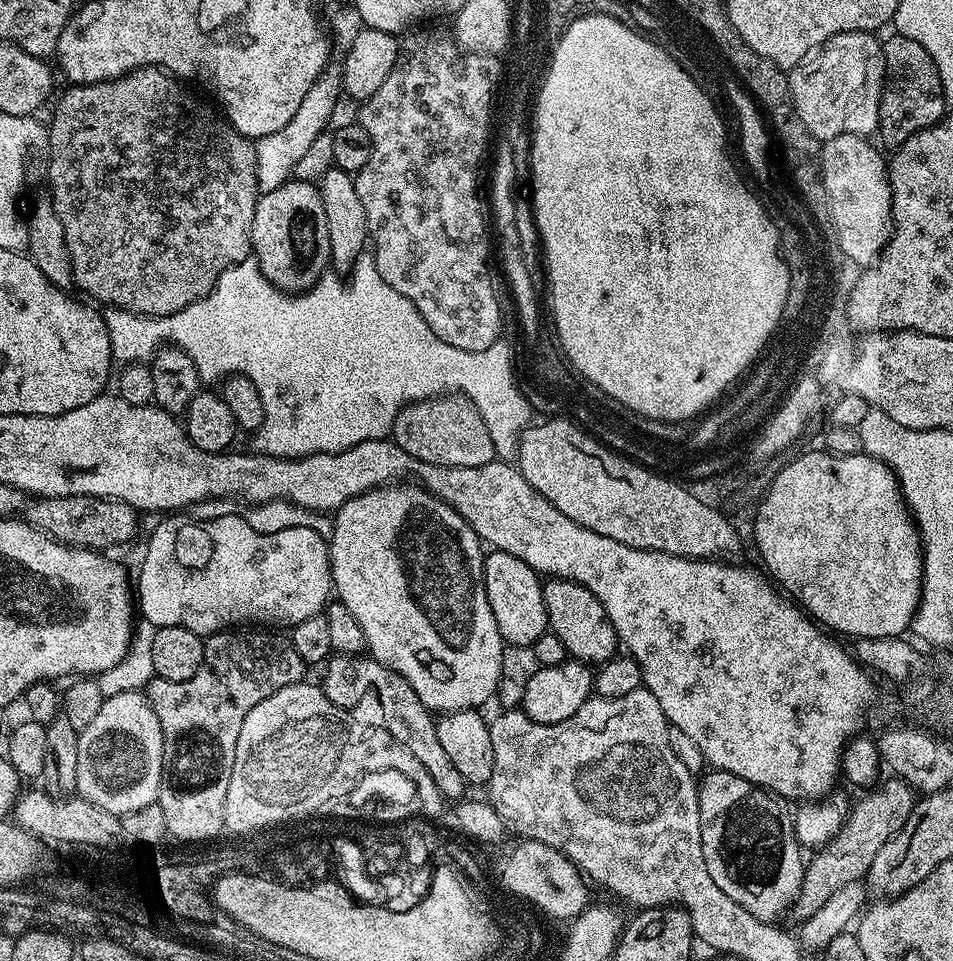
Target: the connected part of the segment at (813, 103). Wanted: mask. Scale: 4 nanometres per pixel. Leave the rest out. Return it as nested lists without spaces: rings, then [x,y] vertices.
[[[843,32],[788,72],[798,118],[802,118],[806,130],[810,130],[816,140],[833,140],[842,134],[868,138],[877,131],[885,65],[883,43],[876,38],[870,32]]]

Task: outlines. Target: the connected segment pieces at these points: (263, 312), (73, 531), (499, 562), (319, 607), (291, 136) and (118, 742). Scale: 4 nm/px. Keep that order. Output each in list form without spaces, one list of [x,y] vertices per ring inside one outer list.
[[[362,254],[352,263],[350,273],[352,281],[349,284],[343,284],[339,279],[343,280],[339,275],[325,274],[307,292],[289,294],[281,288],[275,288],[262,274],[262,270],[256,264],[255,259],[249,258],[243,260],[241,264],[236,264],[234,267],[225,270],[218,278],[216,289],[210,294],[206,294],[198,302],[186,306],[186,310],[178,310],[169,316],[140,316],[137,312],[127,312],[124,308],[109,307],[103,313],[103,318],[108,327],[110,342],[112,343],[112,359],[124,366],[138,364],[145,358],[155,356],[161,346],[172,345],[182,349],[190,356],[198,370],[201,381],[208,382],[208,380],[216,379],[219,381],[229,374],[239,374],[250,378],[250,382],[254,382],[254,386],[262,398],[262,406],[264,407],[264,424],[258,430],[258,437],[260,436],[259,451],[267,456],[282,459],[300,459],[312,456],[314,453],[345,452],[350,446],[354,446],[358,442],[383,440],[391,433],[394,422],[400,411],[404,409],[405,404],[414,404],[417,400],[431,400],[445,394],[463,394],[466,399],[476,404],[477,410],[482,414],[482,418],[486,422],[486,428],[490,430],[490,438],[496,447],[497,457],[504,462],[511,461],[520,451],[521,436],[533,423],[534,409],[528,403],[528,399],[518,383],[517,373],[515,371],[512,373],[512,352],[504,345],[504,342],[491,344],[489,348],[481,352],[458,350],[458,346],[450,346],[450,342],[442,342],[442,338],[438,338],[438,334],[434,334],[434,330],[430,330],[430,326],[426,326],[426,322],[422,318],[422,314],[418,314],[414,302],[410,302],[410,298],[398,294],[398,290],[394,290],[394,286],[390,286],[386,282],[386,278],[382,278],[382,274],[378,274],[375,255]]]
[[[53,496],[36,498],[23,509],[23,519],[42,529],[55,540],[77,548],[112,550],[115,544],[124,544],[136,536],[138,513],[121,500],[103,500],[97,496]]]
[[[489,551],[484,557],[484,585],[490,610],[494,610],[494,622],[498,622],[498,634],[502,634],[505,645],[531,646],[541,634],[549,631],[548,611],[544,605],[544,586],[541,577],[522,558],[505,552]]]
[[[172,514],[161,519],[164,521],[153,530],[148,549],[144,552],[144,561],[140,564],[138,612],[156,629],[182,626],[205,638],[237,626],[279,626],[290,630],[306,618],[321,615],[328,607],[334,592],[329,541],[314,529],[294,526],[290,530],[266,534],[254,530],[243,515],[216,514],[209,520],[194,524],[180,524],[178,517]]]
[[[329,67],[323,75],[318,77],[314,86],[306,90],[306,98],[302,98],[302,106],[294,113],[294,118],[282,126],[282,130],[274,130],[274,134],[266,134],[262,139],[255,141],[256,146],[256,177],[261,193],[274,190],[282,186],[287,180],[293,179],[295,166],[309,149],[314,138],[322,134],[329,127],[328,119],[336,108],[336,99],[342,96],[339,67]]]
[[[132,691],[120,694],[114,694],[113,697],[105,699],[102,702],[102,710],[90,722],[90,726],[79,729],[80,737],[78,738],[78,778],[76,792],[79,799],[88,800],[94,806],[106,810],[110,814],[123,818],[134,810],[142,810],[142,806],[150,806],[157,803],[160,799],[160,785],[164,783],[164,735],[162,726],[158,722],[158,714],[154,714],[152,703],[148,701],[147,695],[143,691]]]

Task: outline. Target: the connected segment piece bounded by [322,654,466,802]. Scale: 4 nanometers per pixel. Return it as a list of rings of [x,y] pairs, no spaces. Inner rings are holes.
[[[364,654],[359,656],[333,655],[323,665],[322,671],[324,671],[324,680],[322,679],[324,693],[326,698],[330,698],[330,702],[334,702],[334,706],[342,706],[349,710],[355,709],[354,706],[363,698],[364,691],[367,688],[373,688],[377,698],[380,699],[380,708],[384,711],[383,727],[388,729],[389,734],[398,743],[406,746],[406,750],[410,750],[410,754],[414,754],[414,758],[418,758],[418,762],[422,762],[422,766],[426,766],[426,770],[434,778],[434,784],[438,786],[445,801],[459,802],[465,799],[464,779],[462,774],[458,774],[458,770],[454,770],[454,762],[450,762],[446,750],[438,742],[436,720],[433,713],[421,702],[418,694],[414,694],[412,687],[397,672],[383,668],[377,660]]]

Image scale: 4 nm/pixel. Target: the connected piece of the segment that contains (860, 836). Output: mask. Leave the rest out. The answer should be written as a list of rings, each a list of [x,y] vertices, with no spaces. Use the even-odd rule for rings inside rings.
[[[889,779],[865,791],[861,795],[864,797],[847,813],[840,835],[819,849],[813,855],[816,856],[813,860],[811,857],[807,861],[804,881],[794,905],[794,912],[800,915],[801,921],[808,920],[815,912],[822,910],[822,906],[826,906],[826,902],[836,890],[842,890],[842,886],[855,884],[867,877],[870,862],[874,862],[878,850],[882,850],[882,846],[886,846],[886,842],[890,842],[890,838],[894,838],[894,834],[898,834],[902,826],[906,826],[906,818],[910,818],[910,810],[914,810],[918,793],[905,780]]]

